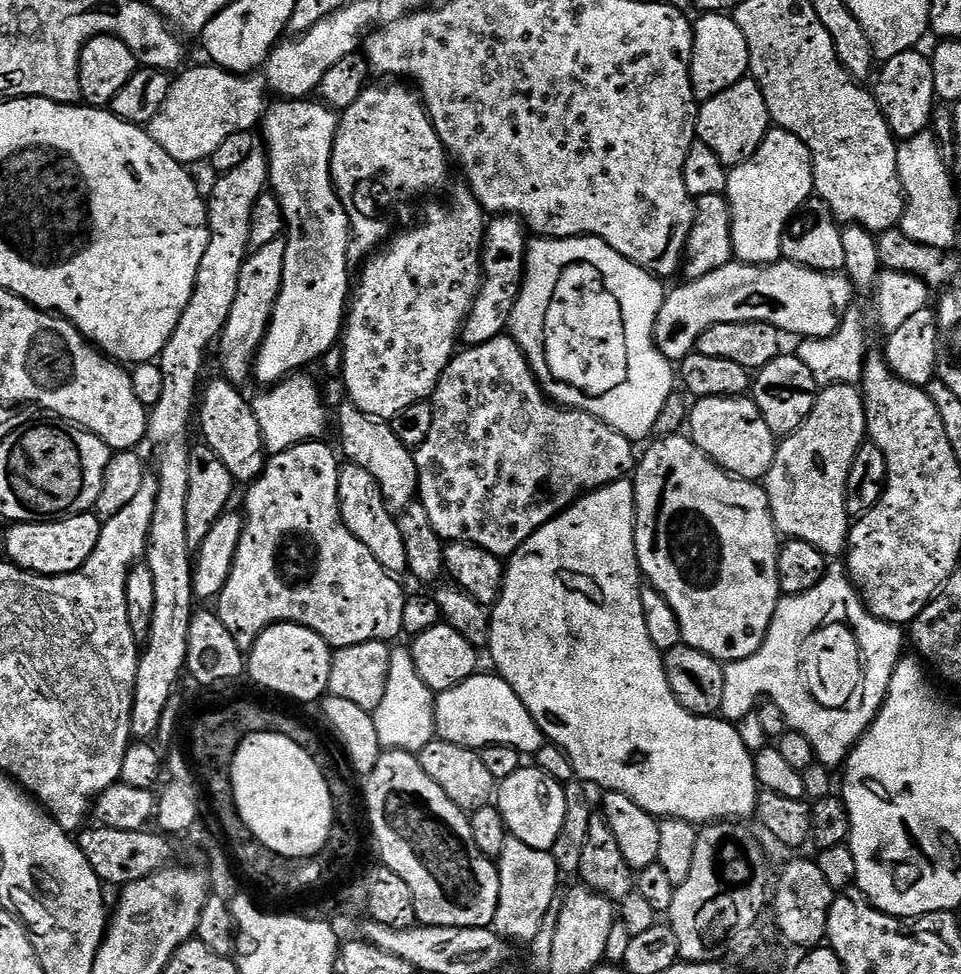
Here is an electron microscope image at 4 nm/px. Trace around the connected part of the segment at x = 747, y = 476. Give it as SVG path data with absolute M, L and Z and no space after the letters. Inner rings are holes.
M747 395L697 399L687 413L686 428L692 441L717 466L741 480L763 481L772 468L778 437L772 433L770 426L766 426L766 418L762 418L755 400Z

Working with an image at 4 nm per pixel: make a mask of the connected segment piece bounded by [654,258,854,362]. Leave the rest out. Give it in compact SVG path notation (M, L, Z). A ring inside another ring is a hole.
M779 259L775 264L741 264L739 262L733 262L722 266L718 270L714 270L710 274L706 274L702 278L697 280L689 280L681 283L681 288L676 288L667 293L664 298L664 304L660 307L660 313L656 319L656 330L654 333L654 339L656 341L656 349L665 356L670 362L679 362L684 357L694 351L696 343L700 335L705 332L710 326L715 324L737 324L738 322L762 322L768 324L772 328L779 330L781 333L787 334L787 332L793 332L796 338L807 338L809 340L825 340L828 336L833 336L835 332L840 329L840 323L844 320L844 317L849 315L850 308L848 303L852 300L852 292L854 293L854 285L847 275L837 274L835 272L819 272L813 268L804 268L800 264L791 264L786 259Z

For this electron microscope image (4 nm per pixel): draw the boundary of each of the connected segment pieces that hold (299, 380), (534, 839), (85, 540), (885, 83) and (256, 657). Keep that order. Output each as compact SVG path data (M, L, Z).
M293 374L271 385L257 400L251 401L258 426L262 430L264 451L268 454L284 452L310 440L320 440L328 428L328 408L324 405L324 396L320 388L308 374Z
M522 766L499 783L496 806L504 813L504 822L513 839L524 842L531 849L546 852L551 851L561 833L568 809L568 797L564 785L557 782L555 775L546 774L538 768Z
M92 512L56 518L51 522L13 523L4 540L4 548L8 551L7 559L39 576L65 576L77 572L94 554L101 527L102 522Z
M913 50L883 61L875 73L875 80L874 95L893 136L901 141L911 140L931 125L934 115L932 100L935 101L937 95L932 61L925 53L923 56L920 50Z
M291 622L271 624L247 653L246 672L249 677L252 675L254 683L280 696L308 704L311 700L319 701L328 692L333 655L332 645L312 628Z

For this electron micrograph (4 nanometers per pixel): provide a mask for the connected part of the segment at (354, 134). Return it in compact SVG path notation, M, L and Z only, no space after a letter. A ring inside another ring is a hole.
M400 82L393 84L396 84L393 88L366 88L358 102L347 108L338 120L336 146L332 151L332 182L350 213L353 235L350 256L353 261L363 261L393 235L391 224L396 216L395 208L404 208L415 196L424 196L442 187L448 176L450 157L428 116L421 93L411 87L403 88Z

